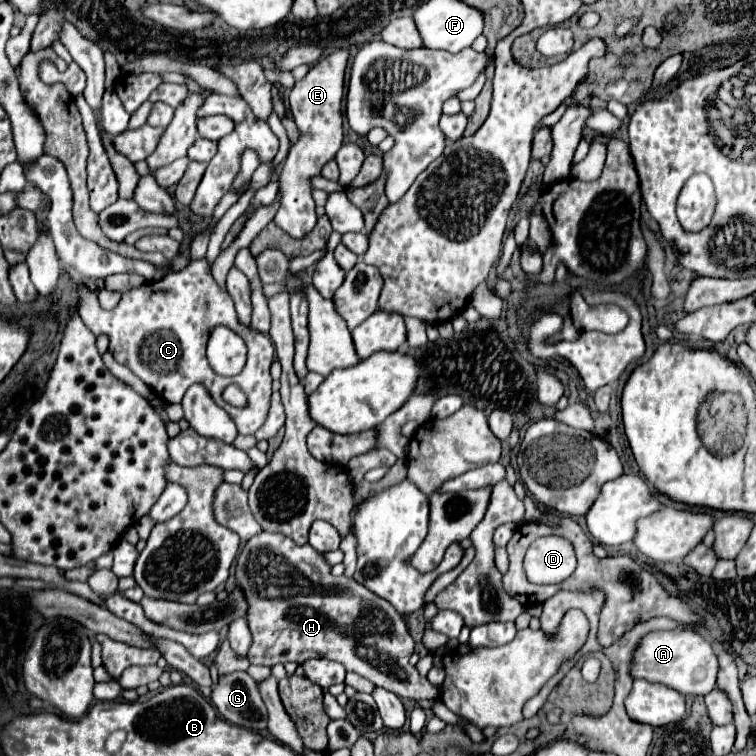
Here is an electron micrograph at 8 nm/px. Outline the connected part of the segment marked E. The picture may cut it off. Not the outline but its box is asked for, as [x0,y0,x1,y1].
[276,49,348,239]

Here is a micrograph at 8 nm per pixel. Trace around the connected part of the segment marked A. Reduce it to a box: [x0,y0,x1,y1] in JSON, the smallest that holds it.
[632,631,718,695]

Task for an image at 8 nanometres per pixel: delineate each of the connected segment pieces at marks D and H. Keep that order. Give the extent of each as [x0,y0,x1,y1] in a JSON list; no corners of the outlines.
[[524,537,576,585],[236,533,440,699]]

